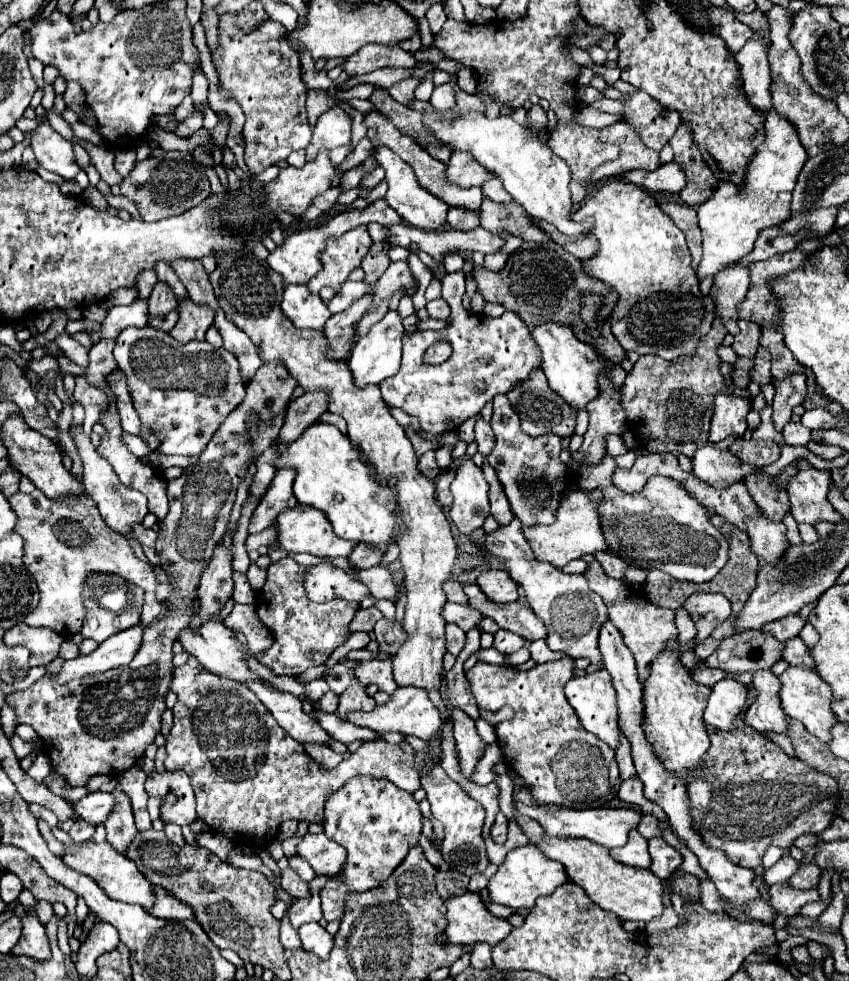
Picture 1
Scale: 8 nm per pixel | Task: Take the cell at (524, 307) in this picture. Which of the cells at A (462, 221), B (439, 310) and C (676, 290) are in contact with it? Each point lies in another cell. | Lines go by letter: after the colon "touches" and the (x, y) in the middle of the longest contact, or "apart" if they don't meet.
A: apart
B: apart
C: touches (593, 276)

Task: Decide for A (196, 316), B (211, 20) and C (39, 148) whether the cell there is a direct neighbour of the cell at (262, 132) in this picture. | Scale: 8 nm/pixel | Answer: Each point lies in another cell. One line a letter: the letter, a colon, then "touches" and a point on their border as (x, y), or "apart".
A: apart
B: touches (219, 36)
C: apart

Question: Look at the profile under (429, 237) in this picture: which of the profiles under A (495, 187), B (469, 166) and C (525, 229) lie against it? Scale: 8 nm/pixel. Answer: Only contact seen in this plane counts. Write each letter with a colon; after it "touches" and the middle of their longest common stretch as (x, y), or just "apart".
A: apart
B: apart
C: touches (488, 230)

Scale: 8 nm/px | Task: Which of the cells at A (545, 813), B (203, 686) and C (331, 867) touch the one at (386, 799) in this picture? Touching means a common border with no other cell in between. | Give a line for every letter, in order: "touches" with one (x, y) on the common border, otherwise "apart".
A: apart
B: touches (360, 776)
C: touches (343, 848)

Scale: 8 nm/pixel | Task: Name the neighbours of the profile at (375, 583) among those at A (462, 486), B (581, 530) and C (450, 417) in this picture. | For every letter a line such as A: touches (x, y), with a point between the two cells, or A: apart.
A: apart
B: apart
C: apart

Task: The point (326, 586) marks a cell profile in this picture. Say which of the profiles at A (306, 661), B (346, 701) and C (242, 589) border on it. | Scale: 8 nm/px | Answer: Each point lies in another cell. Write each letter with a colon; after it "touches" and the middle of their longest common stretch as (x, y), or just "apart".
A: touches (328, 600)
B: apart
C: apart

